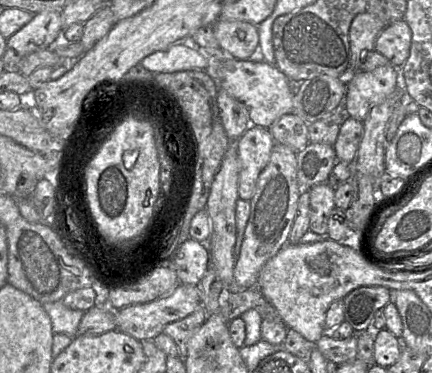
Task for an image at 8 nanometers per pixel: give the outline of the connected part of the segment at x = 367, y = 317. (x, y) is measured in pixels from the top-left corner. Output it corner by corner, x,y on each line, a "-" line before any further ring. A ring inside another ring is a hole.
361,286
343,298
344,317
355,333
371,329
375,313
391,301
391,291
384,286

